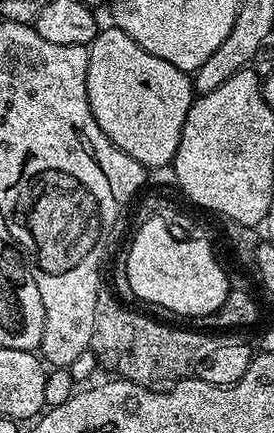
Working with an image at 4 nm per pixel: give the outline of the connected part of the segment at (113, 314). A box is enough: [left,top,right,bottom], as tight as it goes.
[90,287,226,387]

